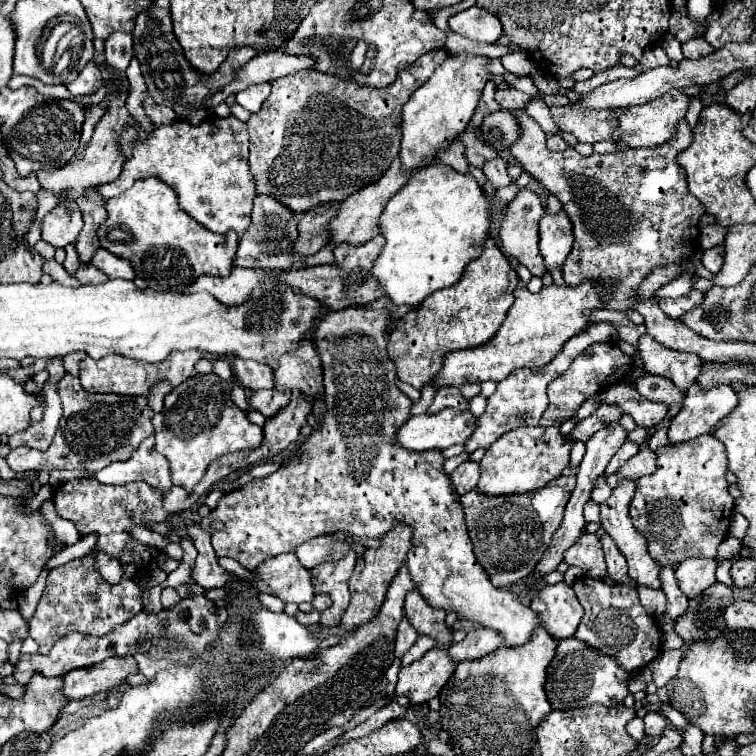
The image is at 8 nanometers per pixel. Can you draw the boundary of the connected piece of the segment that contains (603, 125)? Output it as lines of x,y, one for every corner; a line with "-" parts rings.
560,106
562,112
554,116
554,122
560,126
562,132
570,132
576,136
578,142
606,142
614,140
614,128
618,128
620,118
612,112
566,112
566,106

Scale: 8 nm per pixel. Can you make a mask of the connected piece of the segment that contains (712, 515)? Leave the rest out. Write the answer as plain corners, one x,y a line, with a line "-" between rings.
698,436
678,446
660,446
656,454
656,472
636,480
636,494
630,502
630,518
638,532
648,542
648,552
660,564
678,566
690,556
714,558
718,544
726,538
730,528
730,510
734,512
734,500
728,492
726,450
714,436

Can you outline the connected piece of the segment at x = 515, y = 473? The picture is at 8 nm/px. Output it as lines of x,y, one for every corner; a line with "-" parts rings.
558,426
514,428
500,436
480,460
482,476
478,480
478,490
486,494
518,494
538,490
562,474
570,462
570,448
572,440
564,436

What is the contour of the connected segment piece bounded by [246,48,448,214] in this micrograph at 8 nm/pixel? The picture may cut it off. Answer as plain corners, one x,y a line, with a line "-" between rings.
444,48
426,52
416,60
416,68
402,74
402,86
394,84
388,88
358,88
358,84
338,80
338,76
320,74
316,70
300,70
274,80
272,94
262,104
262,110
252,114
246,122
250,136
248,164
256,182
256,194
266,194
292,212
302,214
316,204
342,202
346,196
378,182
398,156
402,104
432,76
446,56
448,52

